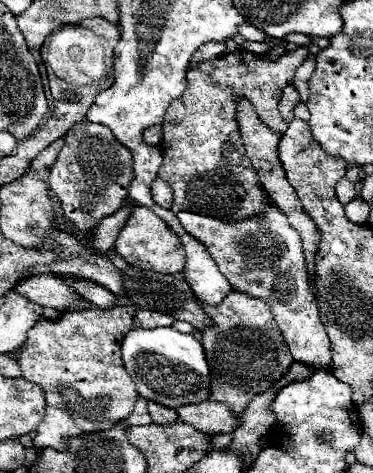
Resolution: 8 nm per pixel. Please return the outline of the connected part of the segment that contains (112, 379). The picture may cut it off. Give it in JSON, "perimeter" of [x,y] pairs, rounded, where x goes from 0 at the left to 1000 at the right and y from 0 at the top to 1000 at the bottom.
{"perimeter":[[[362,647],[169,660],[158,677],[110,677],[72,702],[72,719],[46,744],[56,795],[110,816],[126,846],[126,875],[88,930],[99,951],[147,947],[169,956],[190,926],[303,905],[351,879],[367,825],[330,778],[319,727],[330,723],[330,702],[362,689],[357,668]]]}

